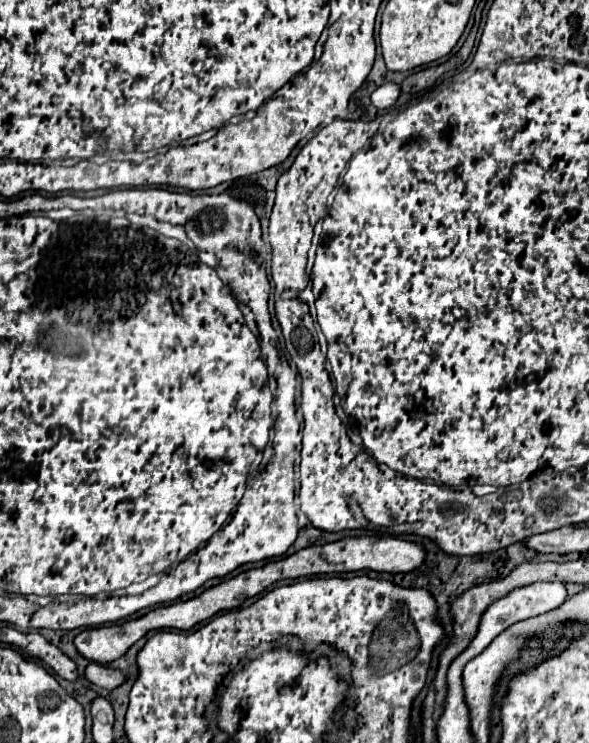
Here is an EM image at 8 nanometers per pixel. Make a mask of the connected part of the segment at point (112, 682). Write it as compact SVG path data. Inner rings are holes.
M91 662L91 664L85 668L83 678L85 678L87 682L99 686L99 688L113 690L113 688L117 688L119 684L123 684L127 676L125 676L123 672L119 672L119 670L109 668L109 666L99 666L99 664Z

